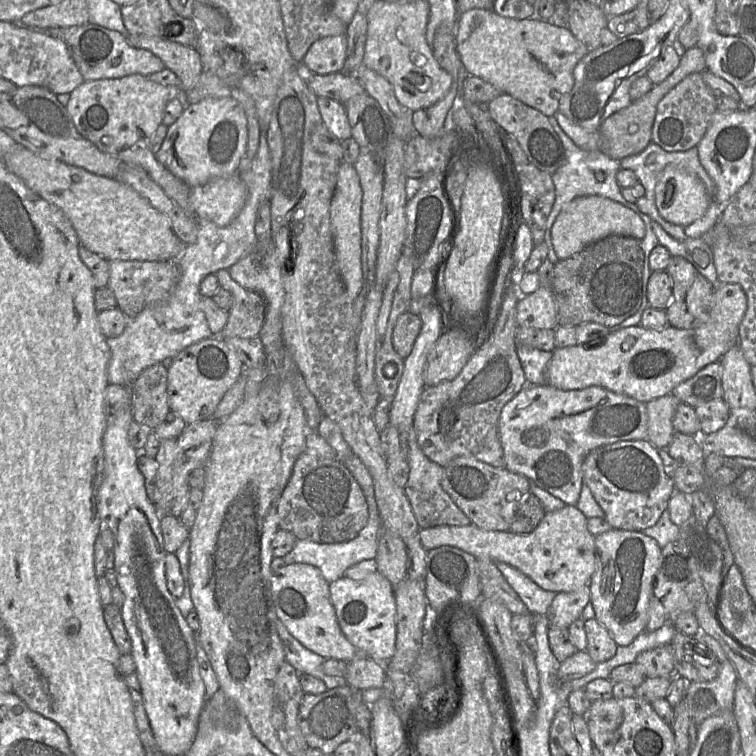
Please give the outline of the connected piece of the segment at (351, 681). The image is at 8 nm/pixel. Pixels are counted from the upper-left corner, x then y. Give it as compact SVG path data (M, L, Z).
M357 658L347 662L346 684L356 690L382 688L386 671L371 658Z

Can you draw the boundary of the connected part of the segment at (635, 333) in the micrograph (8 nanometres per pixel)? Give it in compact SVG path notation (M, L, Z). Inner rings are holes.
M718 281L714 286L708 318L699 326L691 329L667 326L654 330L637 325L612 332L605 339L588 344L556 348L548 365L548 385L560 390L600 386L648 403L671 394L677 385L693 377L706 365L720 361L729 349L737 345L740 322L746 309L747 296L743 288L738 284Z

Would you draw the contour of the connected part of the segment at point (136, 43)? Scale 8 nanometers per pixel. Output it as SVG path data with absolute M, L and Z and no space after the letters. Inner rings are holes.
M129 34L128 41L132 46L149 50L161 59L165 67L176 74L179 88L185 92L196 85L203 72L200 55L192 47L139 34Z

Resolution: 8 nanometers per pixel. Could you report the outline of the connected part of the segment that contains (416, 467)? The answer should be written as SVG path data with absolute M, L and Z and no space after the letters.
M411 427L409 431L402 432L400 434L400 441L409 464L409 477L404 490L420 529L440 525L466 526L471 524L471 520L459 509L442 488L441 481L444 474L444 467L426 457L418 445L414 427Z

